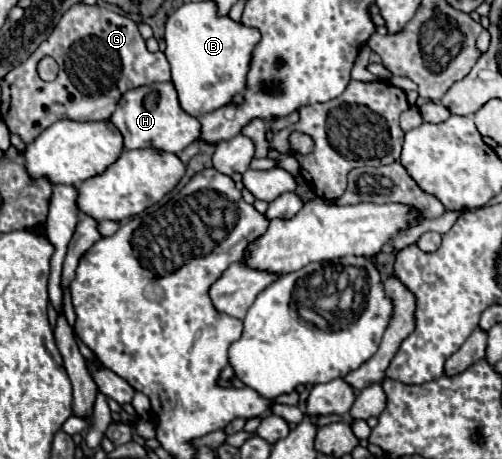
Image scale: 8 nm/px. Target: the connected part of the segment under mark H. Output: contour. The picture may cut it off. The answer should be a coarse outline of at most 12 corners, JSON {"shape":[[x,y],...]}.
{"shape":[[171,81],[127,91],[111,121],[127,149],[199,139]]}

